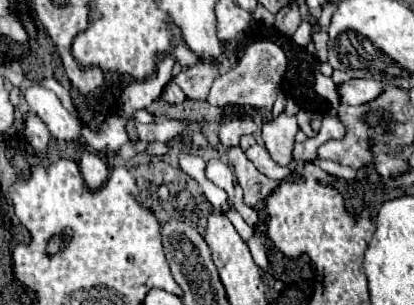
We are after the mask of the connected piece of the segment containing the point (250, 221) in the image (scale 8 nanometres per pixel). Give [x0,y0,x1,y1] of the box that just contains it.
[234,184,259,227]

